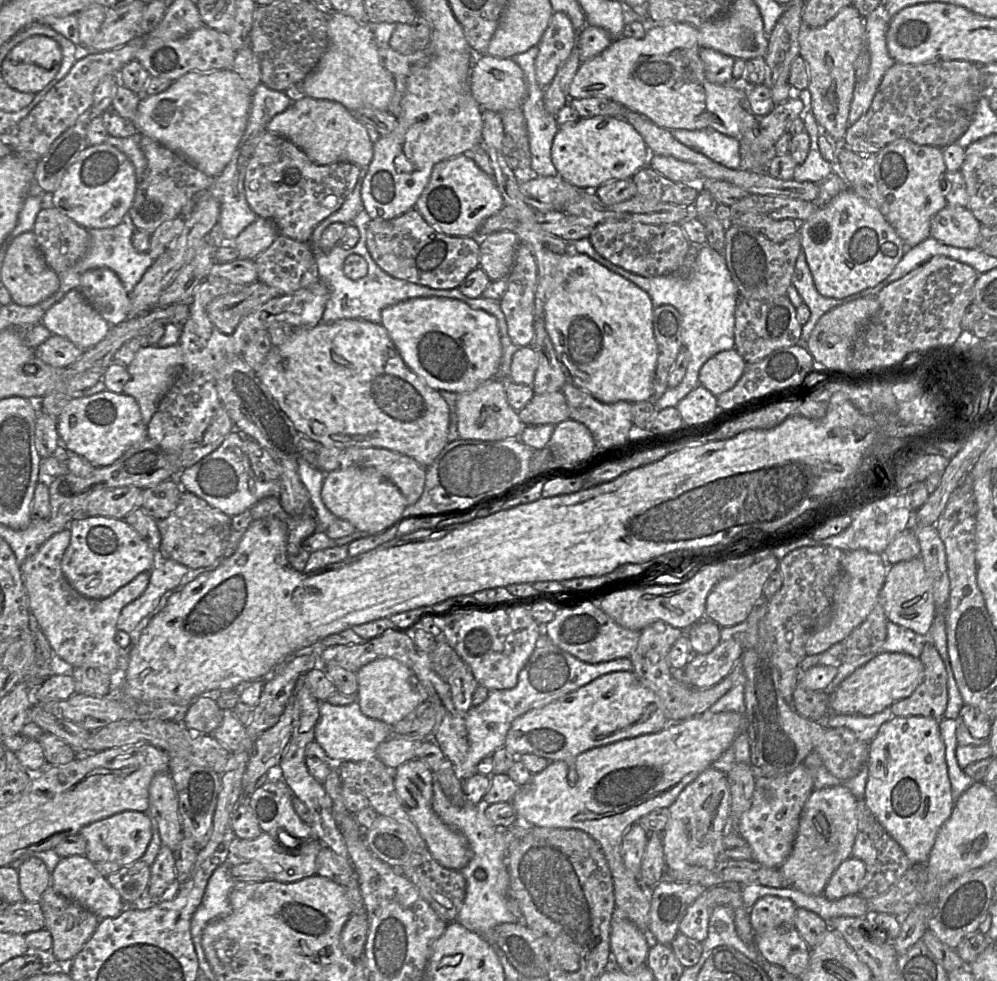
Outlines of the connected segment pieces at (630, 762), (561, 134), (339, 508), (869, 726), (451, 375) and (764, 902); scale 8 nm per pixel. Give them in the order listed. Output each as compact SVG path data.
M733 711L711 712L694 715L680 722L669 722L658 732L621 739L582 752L575 758L554 760L530 780L519 787L511 800L518 820L525 824L543 828L579 829L599 845L603 851L614 882L616 908L640 930L648 933L650 900L648 891L634 877L624 864L622 841L629 826L651 811L667 807L676 800L679 793L701 772L711 766L732 744L735 738L747 732L745 715Z
M597 115L590 118L579 118L559 125L551 148L552 163L564 180L585 190L595 191L602 184L614 180L632 178L638 170L648 166L651 151L642 136L622 117Z
M350 467L325 475L321 488L325 507L337 518L350 522L359 532L377 535L403 518L407 502L399 489L374 468Z
M886 707L881 712L870 716L864 715L844 715L829 712L824 719L826 727L847 727L856 736L865 742L870 742L877 734L881 725L894 717L891 707Z
M441 297L408 299L385 307L381 312L381 325L387 330L406 366L433 390L463 394L499 374L502 345L497 319L463 301Z
M764 896L750 910L750 921L754 932L762 932L782 922L794 922L795 904L788 898Z

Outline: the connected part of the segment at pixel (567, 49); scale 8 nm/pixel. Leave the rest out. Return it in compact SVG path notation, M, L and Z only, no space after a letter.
M553 12L540 42L535 59L536 80L547 87L558 68L577 46L577 34L569 17L562 12Z

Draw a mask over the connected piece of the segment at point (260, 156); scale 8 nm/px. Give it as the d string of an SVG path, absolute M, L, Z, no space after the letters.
M265 131L246 169L245 196L255 214L272 220L280 235L309 242L315 227L342 206L361 172L350 162L318 165L290 140Z

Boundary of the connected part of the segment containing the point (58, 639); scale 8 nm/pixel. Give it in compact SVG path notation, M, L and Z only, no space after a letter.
M70 528L53 534L20 565L21 578L29 598L30 612L37 618L54 653L75 667L95 668L112 675L118 670L121 647L115 640L122 609L146 590L150 572L143 572L113 595L91 599L78 593L65 578L61 562L71 541Z

